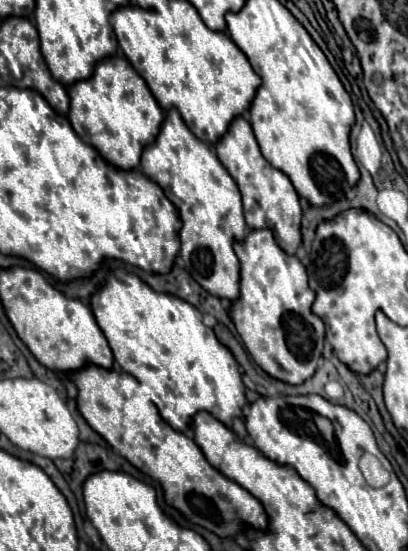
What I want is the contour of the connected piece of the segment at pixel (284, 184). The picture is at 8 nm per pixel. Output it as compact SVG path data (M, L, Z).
M236 118L230 124L228 132L222 136L222 140L214 148L216 148L218 160L222 162L222 166L228 170L228 174L234 178L234 182L240 188L248 228L272 230L278 246L286 254L294 256L298 246L302 244L302 234L300 234L302 210L300 210L298 194L296 194L290 178L266 162L266 158L262 156L262 152L258 148L256 138L254 138L252 126L244 118Z

